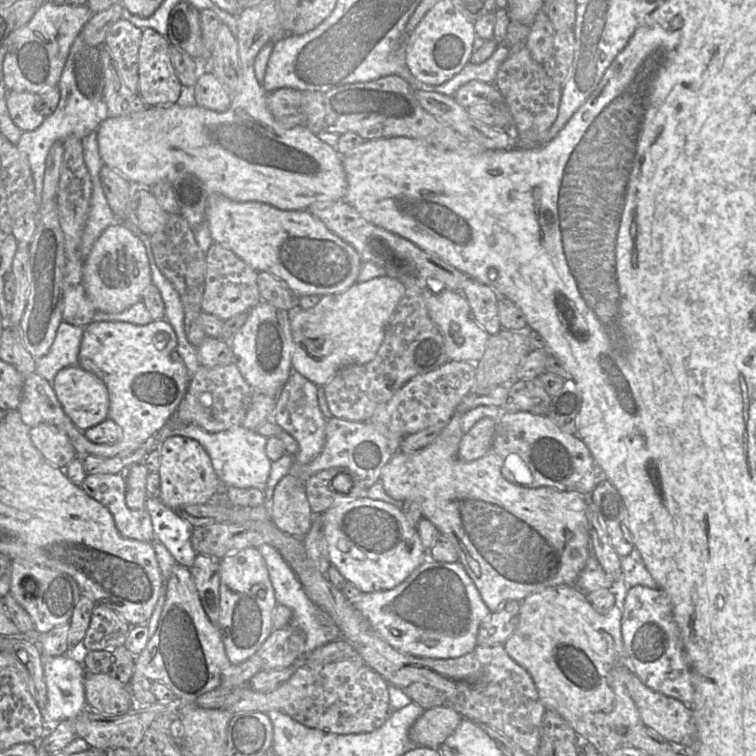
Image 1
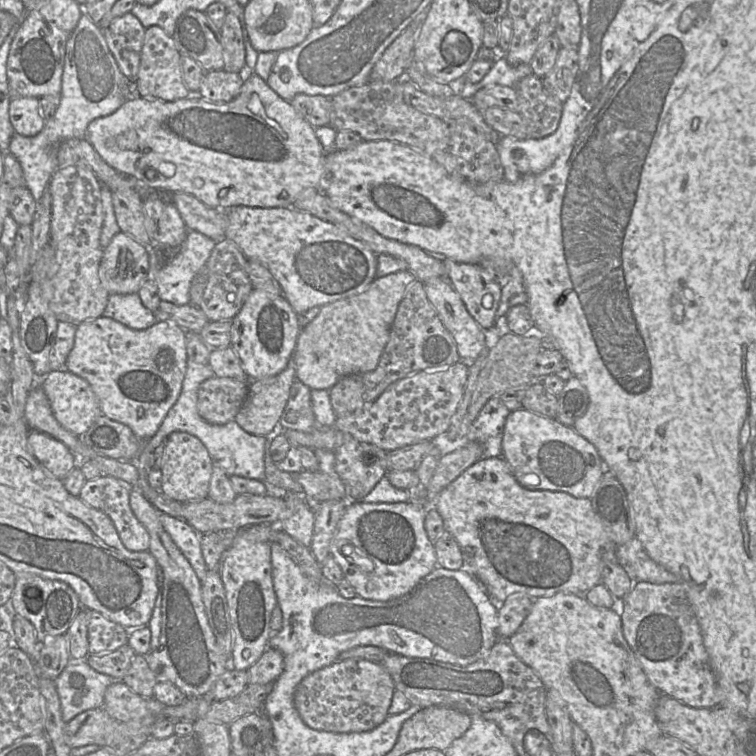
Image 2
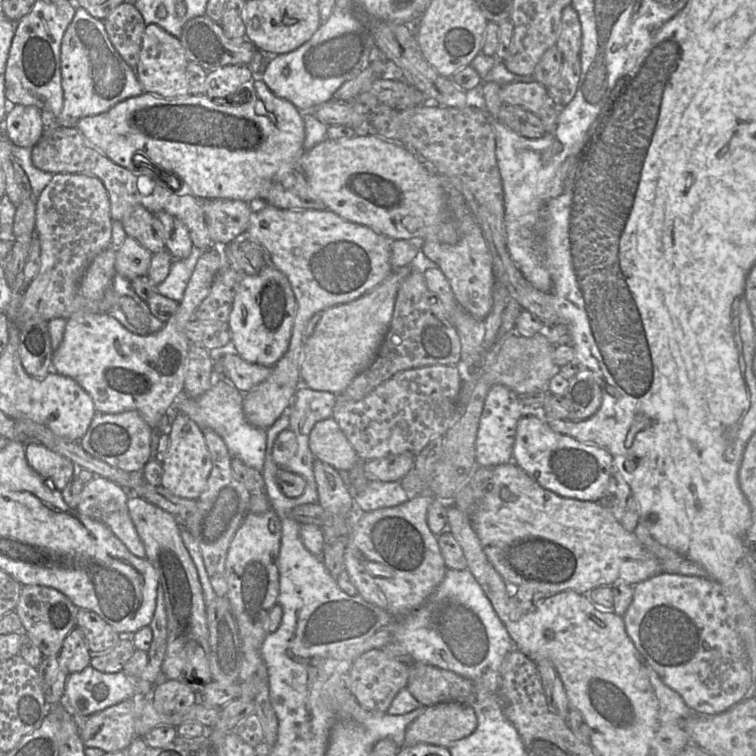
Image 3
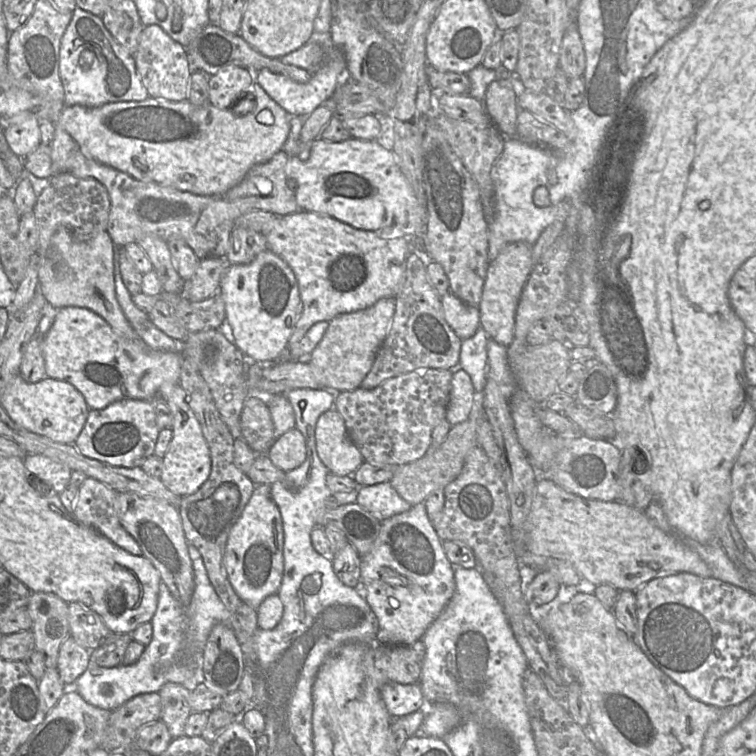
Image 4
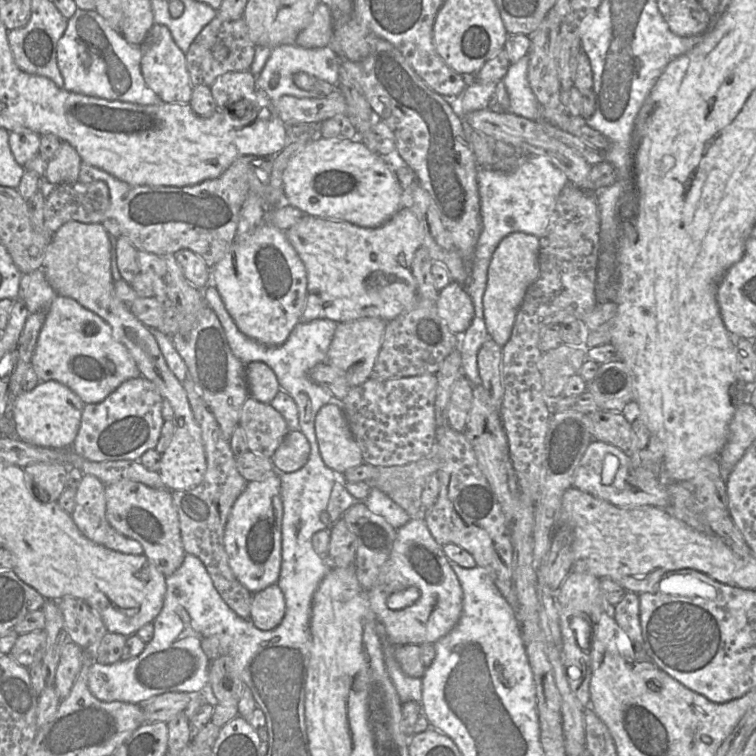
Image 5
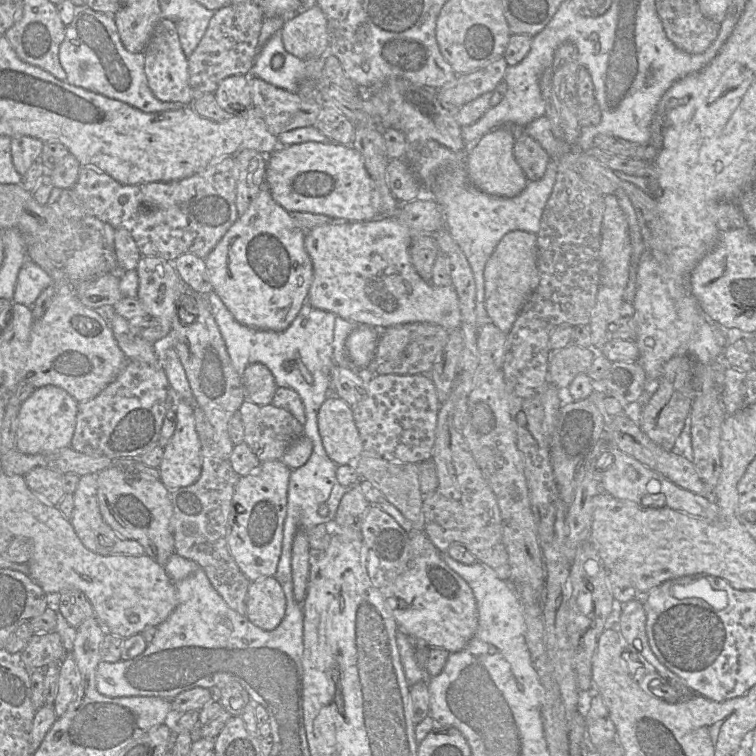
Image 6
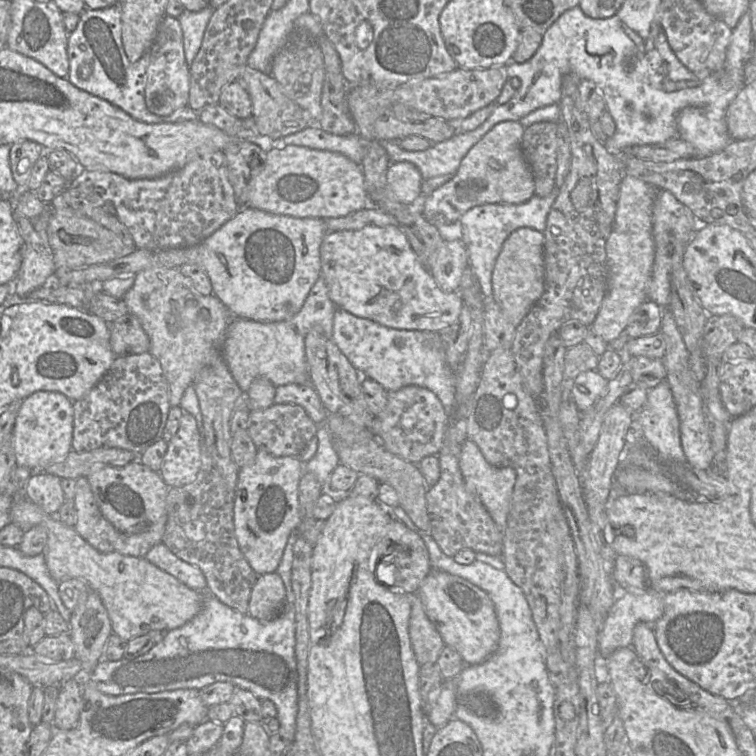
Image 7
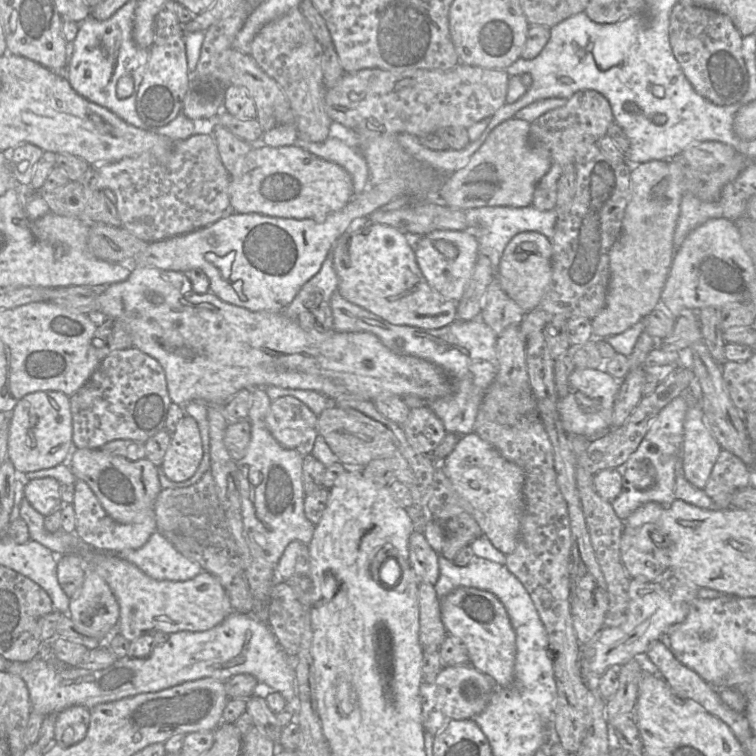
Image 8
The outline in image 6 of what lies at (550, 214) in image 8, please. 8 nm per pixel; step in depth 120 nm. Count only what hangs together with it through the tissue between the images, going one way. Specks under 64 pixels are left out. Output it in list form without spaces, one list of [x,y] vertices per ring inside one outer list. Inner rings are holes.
[[[550,160],[544,175],[537,181],[528,181],[523,191],[514,197],[489,195],[477,189],[470,181],[466,168],[466,184],[461,184],[458,203],[442,206],[445,225],[453,239],[468,260],[476,283],[476,319],[478,328],[490,322],[486,310],[484,270],[488,260],[505,234],[512,230],[524,230],[537,234],[541,227],[541,217],[552,192],[557,162]]]

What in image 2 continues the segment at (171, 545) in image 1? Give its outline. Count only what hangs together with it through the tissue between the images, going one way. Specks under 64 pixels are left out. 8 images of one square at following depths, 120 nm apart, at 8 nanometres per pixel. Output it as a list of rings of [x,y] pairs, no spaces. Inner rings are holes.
[[[162,511],[159,513],[160,522],[175,545],[186,557],[195,574],[202,581],[207,568],[200,546],[200,533],[183,519],[175,518]]]

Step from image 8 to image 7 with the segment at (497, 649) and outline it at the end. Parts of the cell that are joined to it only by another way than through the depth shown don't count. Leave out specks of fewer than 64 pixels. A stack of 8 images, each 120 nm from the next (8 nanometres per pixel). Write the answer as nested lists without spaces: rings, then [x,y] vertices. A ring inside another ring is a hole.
[[[431,568],[417,593],[445,645],[454,648],[466,665],[482,663],[495,651],[500,628],[493,602],[485,591],[459,576]]]

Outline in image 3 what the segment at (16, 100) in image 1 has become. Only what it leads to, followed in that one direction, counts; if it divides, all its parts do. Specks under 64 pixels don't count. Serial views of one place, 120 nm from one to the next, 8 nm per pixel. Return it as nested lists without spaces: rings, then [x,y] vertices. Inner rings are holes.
[[[15,104],[6,115],[3,129],[13,144],[32,148],[42,137],[40,110],[35,106]]]

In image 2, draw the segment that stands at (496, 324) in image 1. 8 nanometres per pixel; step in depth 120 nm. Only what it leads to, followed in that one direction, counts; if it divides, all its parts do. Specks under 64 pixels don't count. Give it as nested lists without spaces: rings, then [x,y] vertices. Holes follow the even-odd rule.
[[[426,252],[443,261],[446,279],[478,325],[491,328],[501,297],[500,281],[494,272],[481,264],[456,262],[440,253]]]

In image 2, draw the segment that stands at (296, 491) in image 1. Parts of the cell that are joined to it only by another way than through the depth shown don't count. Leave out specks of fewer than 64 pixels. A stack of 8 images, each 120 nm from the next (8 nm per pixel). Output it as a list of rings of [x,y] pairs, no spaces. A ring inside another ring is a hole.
[[[282,495],[291,515],[279,522],[279,528],[306,547],[310,547],[314,531],[314,511],[306,504],[302,495]]]

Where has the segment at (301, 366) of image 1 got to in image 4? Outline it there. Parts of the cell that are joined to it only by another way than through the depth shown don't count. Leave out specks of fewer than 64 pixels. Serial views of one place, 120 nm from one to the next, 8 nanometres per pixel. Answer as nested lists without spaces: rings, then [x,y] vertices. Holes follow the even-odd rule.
[[[382,298],[366,309],[340,314],[329,321],[321,341],[312,353],[303,359],[310,366],[320,388],[342,392],[360,387],[387,336],[394,313],[395,298]]]

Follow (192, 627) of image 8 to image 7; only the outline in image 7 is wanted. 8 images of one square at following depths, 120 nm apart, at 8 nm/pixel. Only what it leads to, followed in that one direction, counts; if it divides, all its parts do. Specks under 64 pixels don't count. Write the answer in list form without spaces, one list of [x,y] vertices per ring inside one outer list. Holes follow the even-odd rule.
[[[18,493],[10,508],[11,523],[23,531],[36,525],[43,525],[47,530],[47,542],[44,549],[46,565],[51,577],[60,583],[63,580],[77,578],[83,580],[89,589],[95,591],[101,598],[111,621],[112,631],[125,641],[148,634],[150,631],[170,631],[179,628],[190,621],[202,608],[203,592],[197,592],[178,579],[161,570],[145,557],[122,555],[118,552],[103,553],[93,548],[75,530],[62,523],[57,515],[45,513],[38,505]]]

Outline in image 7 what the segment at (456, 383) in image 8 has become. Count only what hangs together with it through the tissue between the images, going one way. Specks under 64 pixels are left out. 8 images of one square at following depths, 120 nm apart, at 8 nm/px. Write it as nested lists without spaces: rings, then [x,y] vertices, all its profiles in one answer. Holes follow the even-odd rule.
[[[336,308],[332,339],[362,377],[378,382],[387,391],[398,391],[409,385],[427,388],[436,394],[454,420],[456,372],[447,364],[440,332],[390,328]]]

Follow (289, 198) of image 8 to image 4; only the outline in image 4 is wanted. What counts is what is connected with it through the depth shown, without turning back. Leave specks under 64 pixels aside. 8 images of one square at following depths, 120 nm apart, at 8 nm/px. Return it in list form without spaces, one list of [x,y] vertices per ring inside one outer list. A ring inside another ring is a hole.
[[[321,136],[314,139],[308,145],[308,150],[304,150],[299,155],[290,156],[285,167],[285,173],[288,180],[294,180],[296,183],[295,196],[300,210],[311,211],[319,214],[329,215],[343,223],[346,223],[356,229],[366,231],[377,231],[383,233],[390,231],[389,237],[421,237],[425,231],[427,223],[427,209],[416,198],[413,188],[403,174],[398,160],[393,151],[384,148],[377,140],[363,140],[351,137],[342,142],[331,142],[323,139]]]

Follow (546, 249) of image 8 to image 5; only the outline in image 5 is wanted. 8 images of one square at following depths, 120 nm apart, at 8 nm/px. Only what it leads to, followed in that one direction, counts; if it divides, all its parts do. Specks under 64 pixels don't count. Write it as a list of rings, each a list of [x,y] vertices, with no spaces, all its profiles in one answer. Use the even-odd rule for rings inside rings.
[[[513,232],[501,240],[492,255],[483,297],[483,313],[489,336],[501,347],[511,336],[517,311],[527,289],[539,276],[539,251],[537,236]]]

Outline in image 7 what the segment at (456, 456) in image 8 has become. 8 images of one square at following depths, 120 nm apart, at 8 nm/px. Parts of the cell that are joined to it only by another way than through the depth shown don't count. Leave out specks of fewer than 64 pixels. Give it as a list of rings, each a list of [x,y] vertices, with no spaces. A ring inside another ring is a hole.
[[[466,439],[461,445],[459,466],[466,488],[478,497],[494,520],[498,529],[504,533],[507,525],[512,493],[516,482],[515,470],[510,467],[496,467],[489,464],[478,446],[469,439]]]

